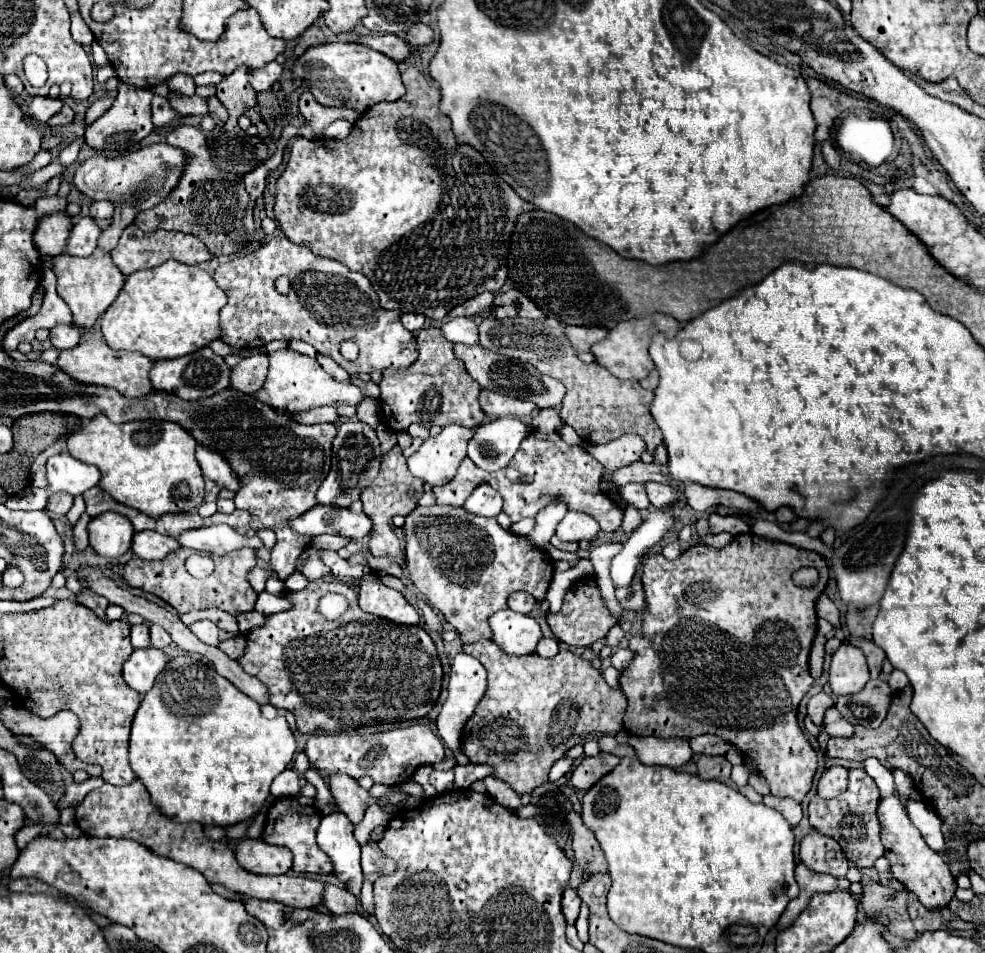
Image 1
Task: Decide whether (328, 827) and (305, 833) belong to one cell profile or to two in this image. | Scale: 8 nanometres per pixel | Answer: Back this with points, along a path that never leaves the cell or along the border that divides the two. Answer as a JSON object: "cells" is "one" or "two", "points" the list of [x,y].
{"cells":"two","points":[[322,815],[321,822],[319,822],[316,831],[317,844],[329,856],[330,861],[334,862],[334,873]]}

